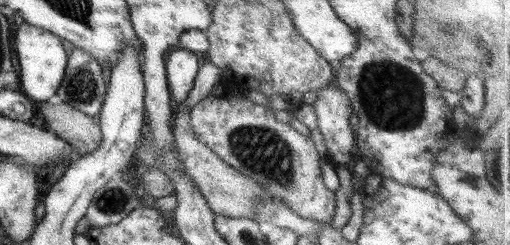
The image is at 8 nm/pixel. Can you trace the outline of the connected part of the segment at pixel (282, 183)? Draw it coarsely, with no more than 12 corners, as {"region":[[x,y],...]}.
{"region":[[210,94],[190,129],[305,219],[330,223],[311,137],[241,95]]}

